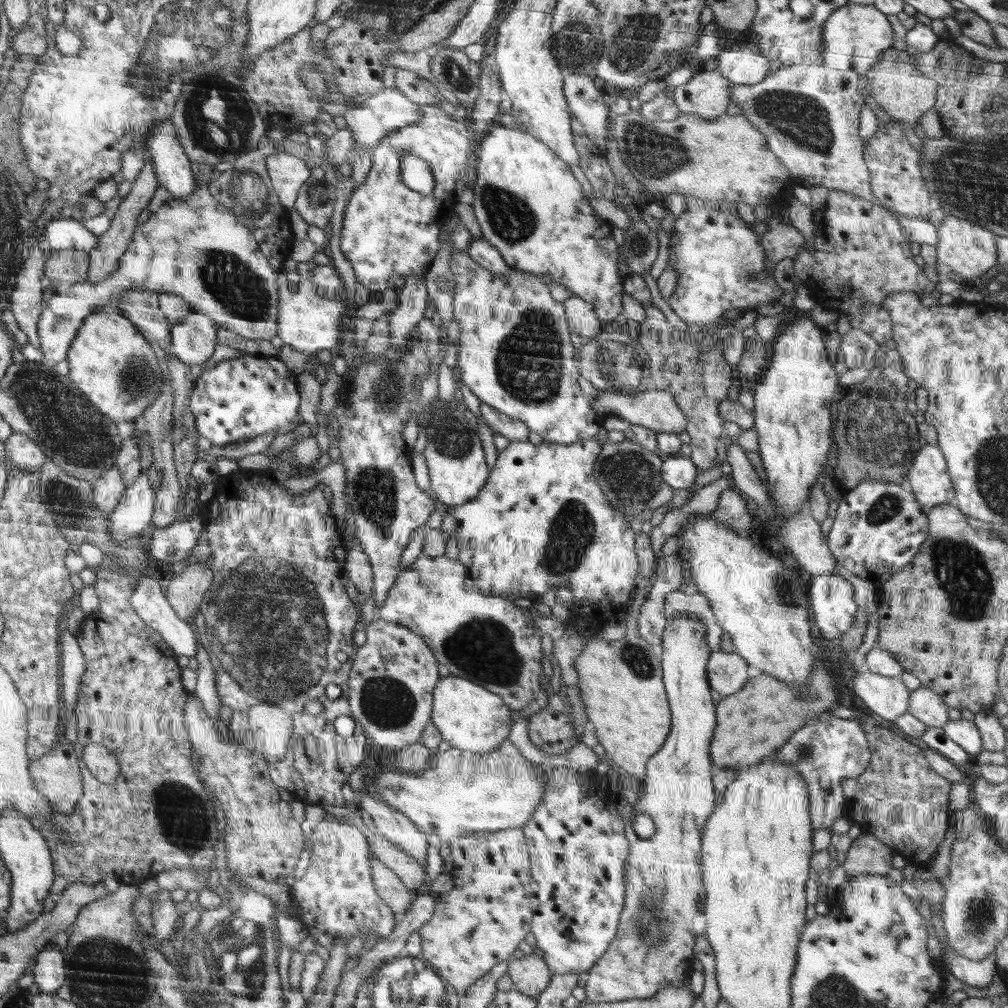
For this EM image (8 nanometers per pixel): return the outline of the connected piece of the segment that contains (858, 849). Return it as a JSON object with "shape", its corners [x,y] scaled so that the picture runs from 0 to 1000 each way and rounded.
{"shape":[[[855,826],[845,833],[836,861],[841,870],[851,868],[878,868],[885,861],[887,845],[870,829]]]}

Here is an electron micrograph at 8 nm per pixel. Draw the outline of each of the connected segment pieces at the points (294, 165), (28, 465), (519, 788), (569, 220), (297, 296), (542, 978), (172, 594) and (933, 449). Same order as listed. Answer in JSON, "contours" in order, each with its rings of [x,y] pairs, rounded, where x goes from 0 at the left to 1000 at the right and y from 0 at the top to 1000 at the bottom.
{"contours":[[[[280,150],[268,155],[266,164],[267,176],[278,196],[278,201],[289,209],[293,206],[296,191],[309,176],[309,168],[302,159],[287,155]]],[[[12,430],[4,438],[5,453],[10,455],[14,465],[33,469],[46,458],[45,450],[30,434],[22,430]]],[[[501,734],[496,741],[486,746],[468,746],[447,741],[442,746],[434,748],[433,758],[425,764],[409,768],[399,767],[397,763],[380,760],[373,770],[373,777],[369,778],[371,789],[377,790],[379,796],[386,801],[402,808],[419,825],[428,829],[432,834],[448,834],[462,826],[502,821],[519,821],[533,806],[541,781],[543,780],[543,766],[532,764],[515,742]]],[[[498,123],[489,125],[478,138],[476,144],[476,151],[474,152],[473,162],[471,163],[471,180],[469,181],[468,190],[469,201],[467,204],[475,220],[478,236],[482,237],[488,244],[491,244],[497,250],[498,256],[502,259],[504,264],[508,267],[524,269],[525,271],[530,271],[535,274],[546,272],[553,282],[563,286],[569,293],[584,300],[584,302],[588,304],[591,313],[595,318],[597,317],[597,319],[606,319],[613,312],[617,312],[619,309],[619,299],[616,294],[619,278],[613,274],[613,243],[606,235],[607,223],[603,221],[603,218],[597,217],[595,213],[591,212],[591,209],[585,206],[585,202],[581,200],[582,196],[579,196],[579,192],[577,192],[577,185],[575,185],[573,179],[567,175],[567,171],[565,171],[565,167],[563,167],[563,162],[554,157],[553,153],[550,152],[544,144],[539,143],[536,139],[532,139],[532,136],[527,135],[526,132],[520,131],[519,129],[510,126],[500,126]]],[[[283,270],[276,273],[276,291],[279,292],[276,304],[276,335],[281,341],[304,352],[315,350],[317,347],[327,346],[335,341],[335,317],[341,312],[339,300],[333,297],[323,297],[314,292],[314,284],[308,277],[300,277],[294,290],[288,288],[288,280]]],[[[522,946],[515,952],[504,952],[503,967],[508,972],[510,983],[533,990],[545,979],[546,961],[538,949]]],[[[189,556],[186,558],[186,562],[182,567],[170,571],[170,576],[168,577],[164,590],[166,596],[179,615],[187,617],[187,613],[194,609],[196,601],[203,598],[203,587],[207,585],[210,578],[211,565],[208,564],[206,561],[198,560],[198,558],[191,558]]],[[[921,439],[909,449],[900,473],[909,498],[919,510],[928,503],[945,499],[946,481],[931,441]]]]}

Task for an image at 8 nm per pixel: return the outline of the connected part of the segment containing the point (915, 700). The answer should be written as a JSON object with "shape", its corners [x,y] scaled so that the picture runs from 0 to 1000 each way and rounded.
{"shape":[[[914,681],[903,688],[900,706],[922,721],[936,721],[941,715],[940,703],[933,689],[922,683]]]}

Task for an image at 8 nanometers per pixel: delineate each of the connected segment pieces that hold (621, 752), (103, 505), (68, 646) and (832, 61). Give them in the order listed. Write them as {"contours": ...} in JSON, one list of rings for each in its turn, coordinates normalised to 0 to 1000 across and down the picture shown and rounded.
{"contours":[[[[631,625],[605,637],[587,632],[571,652],[569,663],[573,670],[574,691],[593,736],[599,741],[603,754],[631,771],[636,792],[644,754],[659,740],[666,723],[655,645],[633,631]]],[[[117,463],[109,464],[92,479],[92,482],[91,497],[95,507],[108,512],[119,498],[125,484]]],[[[67,626],[62,627],[62,686],[63,694],[71,702],[78,688],[84,655],[75,632]]],[[[839,4],[831,8],[817,24],[815,64],[831,70],[859,73],[871,63],[871,59],[886,47],[888,40],[885,24],[879,15],[867,8],[866,4]]]]}

